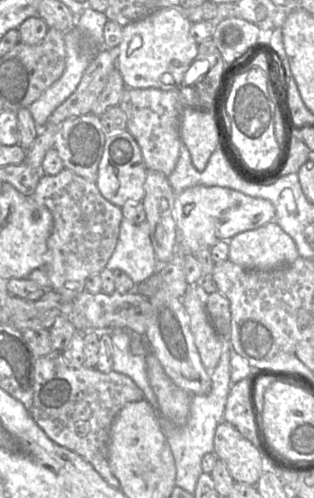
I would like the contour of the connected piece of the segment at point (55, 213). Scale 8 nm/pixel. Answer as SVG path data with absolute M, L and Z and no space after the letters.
M63 169L56 175L43 175L31 195L40 205L45 206L52 215L53 229L47 240L44 269L51 283L51 290L66 299L75 299L85 291L85 280L93 273L100 273L110 259L119 236L119 227L123 219L121 208L106 200L95 183L90 183L83 177L68 169Z

